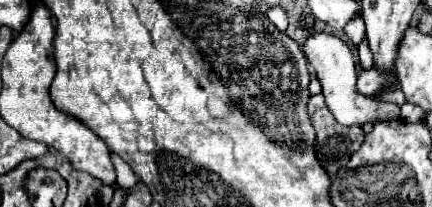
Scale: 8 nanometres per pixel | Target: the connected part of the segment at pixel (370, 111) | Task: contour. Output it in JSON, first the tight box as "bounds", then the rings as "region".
{"bounds":[301,34,401,126],"region":[[[313,34],[309,36],[303,46],[301,46],[305,58],[307,58],[307,64],[315,70],[315,76],[317,80],[321,82],[321,94],[325,96],[325,104],[327,108],[333,112],[335,120],[345,124],[345,126],[351,126],[351,124],[357,124],[357,126],[363,126],[367,122],[385,122],[385,120],[395,120],[401,116],[399,112],[399,106],[397,104],[389,104],[389,102],[377,102],[369,96],[363,96],[359,94],[357,90],[357,72],[355,72],[355,60],[353,60],[353,54],[349,50],[349,46],[333,36],[333,34]]]}

